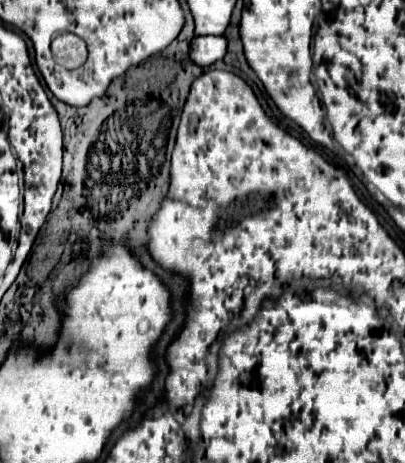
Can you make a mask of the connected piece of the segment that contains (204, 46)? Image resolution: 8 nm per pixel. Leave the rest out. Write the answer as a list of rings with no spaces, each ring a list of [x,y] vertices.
[[[195,36],[191,42],[191,60],[199,66],[211,66],[227,52],[225,36]]]

